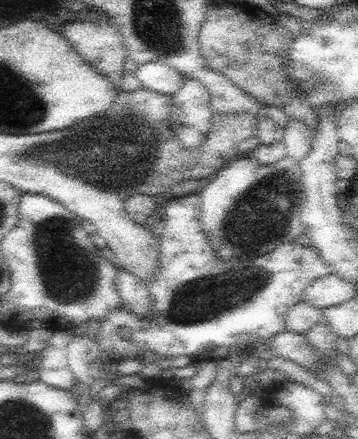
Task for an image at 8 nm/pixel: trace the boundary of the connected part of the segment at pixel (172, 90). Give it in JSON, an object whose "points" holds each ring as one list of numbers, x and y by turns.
{"points":[[149,61,141,65,137,71,133,69,135,77,139,79,141,89,149,89,153,93,161,95,175,95,181,89,181,83,185,81,185,75,181,75,177,69,163,61]]}

